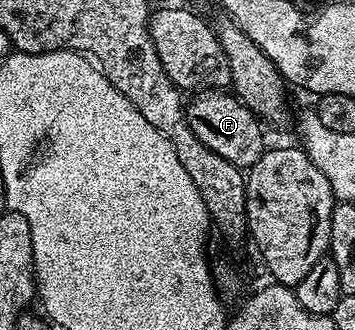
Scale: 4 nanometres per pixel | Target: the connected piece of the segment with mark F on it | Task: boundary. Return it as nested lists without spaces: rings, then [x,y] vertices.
[[[207,88],[194,96],[197,97],[193,101],[188,101],[185,117],[203,146],[211,146],[219,158],[227,158],[227,162],[242,170],[247,170],[267,151],[262,121],[232,91]]]

